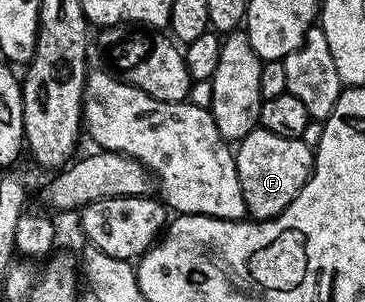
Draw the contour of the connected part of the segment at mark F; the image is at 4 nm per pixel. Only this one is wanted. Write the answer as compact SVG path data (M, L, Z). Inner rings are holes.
M260 126L237 141L234 161L240 174L240 190L244 190L247 213L255 220L270 220L283 212L294 201L296 194L300 194L300 190L314 171L314 154L315 149L306 145L301 139L280 138L280 134L272 134L272 130L264 130Z

